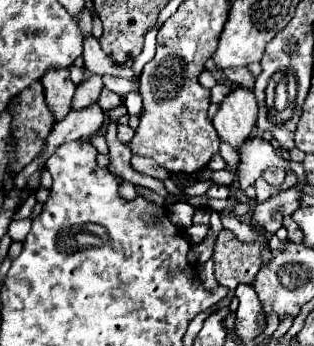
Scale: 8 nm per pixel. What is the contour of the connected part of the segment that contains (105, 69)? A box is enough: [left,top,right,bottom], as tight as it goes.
[83,35,137,79]

